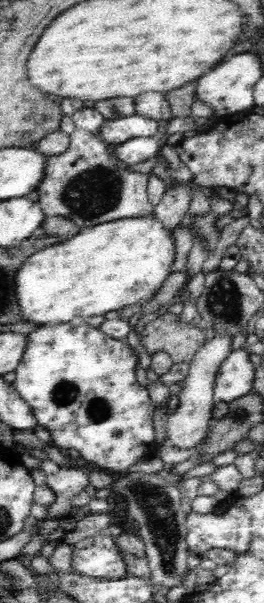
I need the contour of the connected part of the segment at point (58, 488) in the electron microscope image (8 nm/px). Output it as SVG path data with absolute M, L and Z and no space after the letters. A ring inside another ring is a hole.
M23 454L22 462L28 467L36 467L46 474L46 485L55 493L55 502L44 508L44 513L38 517L37 528L41 523L48 519L61 520L71 513L73 508L73 496L77 496L80 492L89 486L88 471L81 467L63 467L57 465L51 459L37 459L31 455Z

